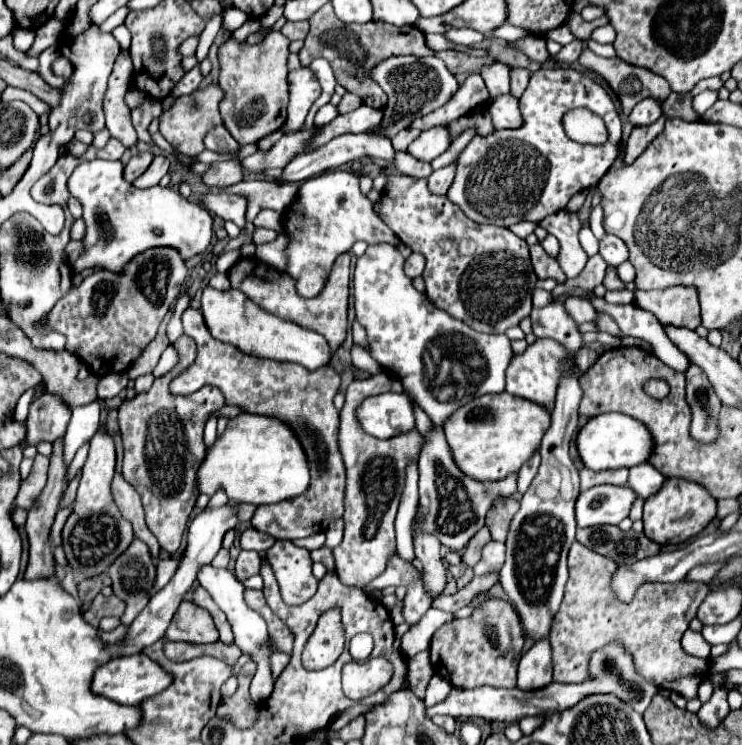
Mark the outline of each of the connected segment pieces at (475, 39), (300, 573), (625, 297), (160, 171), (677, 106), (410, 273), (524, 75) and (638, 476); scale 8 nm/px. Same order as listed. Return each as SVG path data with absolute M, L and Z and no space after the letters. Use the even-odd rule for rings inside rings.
M452 28L446 32L446 38L450 38L452 42L456 44L466 44L466 46L476 46L480 44L486 36L476 32L476 30L470 30L470 28Z
M278 540L266 552L266 560L274 568L286 604L298 606L316 594L318 580L312 574L310 550L298 548L288 540Z
M622 290L622 292L606 292L604 296L606 302L610 304L630 304L634 300L634 294L630 290Z
M156 156L154 162L150 164L150 168L134 182L136 188L150 188L150 186L156 186L170 170L170 160L166 156Z
M672 92L664 102L662 102L664 116L668 118L682 118L682 120L700 120L700 114L692 108L692 94L676 94Z
M412 252L412 254L406 258L406 264L404 264L406 276L408 276L408 278L416 278L416 276L422 274L422 270L424 270L424 256Z
M510 68L510 94L515 98L520 98L522 92L526 90L526 84L530 80L530 70L526 68Z
M648 462L630 468L630 476L628 476L628 488L632 488L640 498L648 498L652 494L656 494L660 490L664 482L664 476Z

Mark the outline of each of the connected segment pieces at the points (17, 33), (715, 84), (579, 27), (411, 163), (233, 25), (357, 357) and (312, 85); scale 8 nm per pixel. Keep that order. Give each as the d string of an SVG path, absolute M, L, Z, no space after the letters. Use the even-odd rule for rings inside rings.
M15 26L11 32L15 48L21 52L26 52L35 40L34 30L24 30Z
M708 78L708 80L700 80L694 88L692 88L692 94L696 96L698 92L702 90L720 90L722 88L722 80L720 78Z
M572 10L572 12L568 14L568 22L566 22L566 24L568 24L568 28L572 30L572 34L574 34L576 38L588 38L592 30L606 25L606 22L608 22L608 20L602 16L593 20L592 24L592 22L582 20L582 16L580 16L578 12L574 12L574 10Z
M396 152L392 166L396 166L396 170L400 170L400 174L414 176L414 178L428 178L432 172L428 162L420 162L420 160L412 158L412 154L408 154L408 152Z
M226 4L226 6L224 6L224 12L222 12L222 20L224 20L224 28L230 30L230 32L234 32L236 28L240 28L240 26L248 20L248 14L242 12L242 10L236 8L236 6Z
M352 348L352 350L350 350L350 356L352 356L352 362L354 362L356 368L366 370L366 372L370 372L370 374L382 372L382 368L370 358L370 354L368 354L364 348Z
M310 68L292 70L288 74L288 84L290 84L290 104L288 104L286 126L298 130L302 128L312 102L318 98L320 86L316 84L316 78L310 72Z

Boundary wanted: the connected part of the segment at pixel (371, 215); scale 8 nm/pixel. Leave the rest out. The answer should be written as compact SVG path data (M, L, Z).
M328 170L316 178L302 182L298 190L298 200L282 214L284 230L290 238L288 254L288 274L296 278L296 290L304 298L316 296L328 278L334 260L348 252L356 240L368 244L386 242L399 245L399 238L374 211L370 202L358 188L358 176L348 170Z

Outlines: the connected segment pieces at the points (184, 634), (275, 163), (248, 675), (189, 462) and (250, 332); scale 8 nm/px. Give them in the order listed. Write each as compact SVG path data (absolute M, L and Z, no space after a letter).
M184 600L172 618L164 640L208 644L218 640L218 630L208 612L194 606L190 600Z
M314 130L284 136L270 150L258 150L256 154L240 160L240 166L250 171L253 171L253 166L258 166L259 171L267 168L284 168L296 154L302 152L300 146L312 132Z
M248 662L248 664L244 664L240 668L236 694L226 698L226 700L222 700L220 706L218 706L218 714L226 716L228 720L232 720L240 728L250 726L254 722L254 718L256 718L258 704L254 704L252 698L248 698L248 686L250 686L252 676L254 676L254 664Z
M188 336L178 338L174 348L178 352L178 364L168 374L156 378L148 392L136 394L132 400L124 400L118 408L118 424L124 444L122 474L142 494L146 524L158 538L160 546L170 554L180 548L188 516L196 506L196 470L206 454L206 446L202 442L204 424L210 414L224 406L222 392L212 386L204 386L184 398L168 392L168 382L196 358L196 344Z
M206 286L202 290L202 314L206 320L208 330L216 340L234 344L246 354L258 356L258 358L270 358L280 362L296 362L302 364L308 370L316 370L320 366L328 366L332 362L332 352L328 342L324 342L324 336L316 334L314 330L306 330L294 322L282 320L274 314L264 312L260 306L256 306L244 292L240 290L216 290Z

